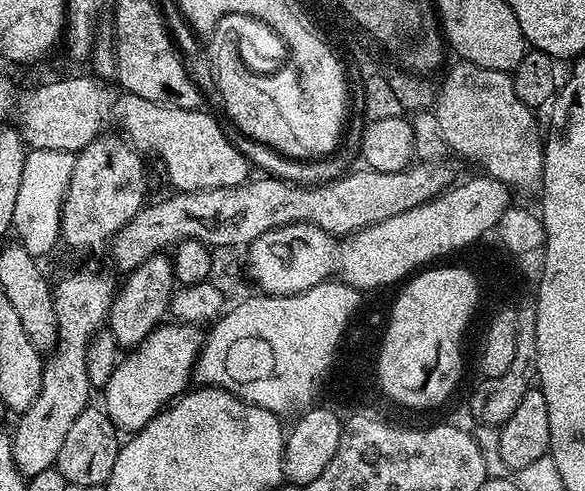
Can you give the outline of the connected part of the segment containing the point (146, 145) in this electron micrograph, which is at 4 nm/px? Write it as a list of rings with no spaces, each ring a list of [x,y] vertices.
[[[64,78],[61,82],[48,82],[45,86],[30,91],[24,98],[24,107],[20,110],[20,122],[18,121],[24,145],[33,150],[79,152],[85,150],[101,134],[115,128],[141,155],[153,154],[164,165],[164,174],[176,185],[173,187],[177,191],[230,188],[249,181],[250,163],[242,156],[242,152],[238,152],[238,148],[234,148],[234,144],[230,144],[228,130],[220,127],[215,116],[207,114],[204,108],[187,110],[177,106],[159,106],[150,100],[142,100],[142,96],[134,96],[116,88],[111,90],[110,87],[95,82],[100,80],[92,78]]]

